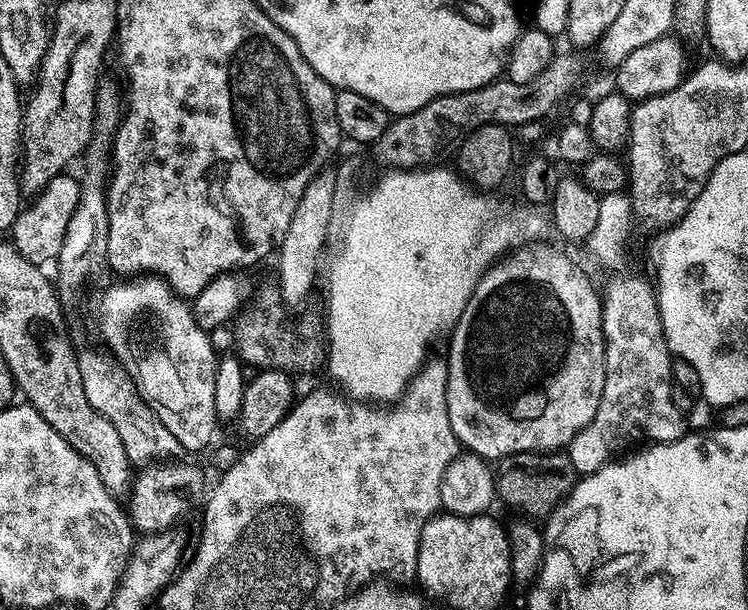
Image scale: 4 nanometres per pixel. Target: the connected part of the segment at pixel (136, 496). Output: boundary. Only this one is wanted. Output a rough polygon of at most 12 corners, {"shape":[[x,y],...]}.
{"shape":[[180,462],[135,477],[126,512],[137,533],[175,529],[203,497],[204,472]]}

